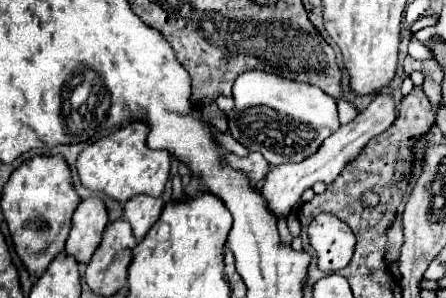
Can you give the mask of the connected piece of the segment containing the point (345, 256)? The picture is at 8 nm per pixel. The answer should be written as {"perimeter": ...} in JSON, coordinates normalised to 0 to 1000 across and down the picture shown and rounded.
{"perimeter":[[[735,715],[709,721],[691,762],[691,802],[713,856],[709,883],[717,909],[749,916],[785,883],[798,802],[758,728]]]}

